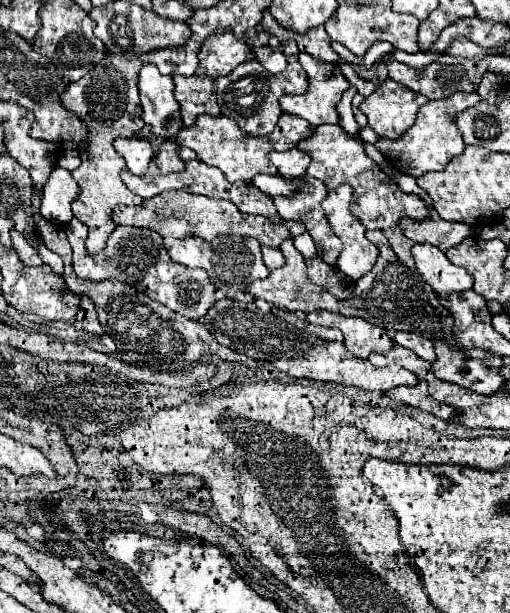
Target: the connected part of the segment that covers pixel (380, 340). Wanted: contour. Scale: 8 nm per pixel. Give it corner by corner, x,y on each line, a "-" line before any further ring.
314,310
308,314
308,322
320,324
320,326
334,326
334,328
342,330
346,348
364,360
372,352
386,354
392,348
392,340
386,334
386,330
376,326
376,324
370,324
362,318
346,318
342,314
334,314
334,312
326,312
326,310

